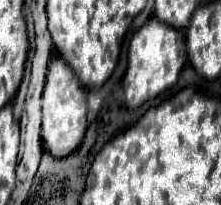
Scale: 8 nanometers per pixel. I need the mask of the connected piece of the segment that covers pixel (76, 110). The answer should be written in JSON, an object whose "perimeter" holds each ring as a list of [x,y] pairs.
{"perimeter":[[[52,59],[46,75],[46,87],[42,95],[42,145],[52,157],[68,157],[80,147],[84,133],[88,129],[86,121],[86,91],[80,85],[76,73],[62,59]]]}

